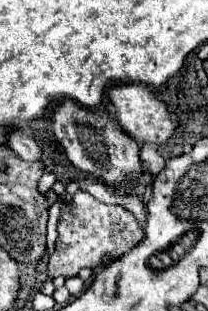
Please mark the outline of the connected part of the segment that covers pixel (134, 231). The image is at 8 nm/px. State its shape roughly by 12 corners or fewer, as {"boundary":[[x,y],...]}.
{"boundary":[[76,191],[48,277],[74,277],[144,239],[132,213]]}

